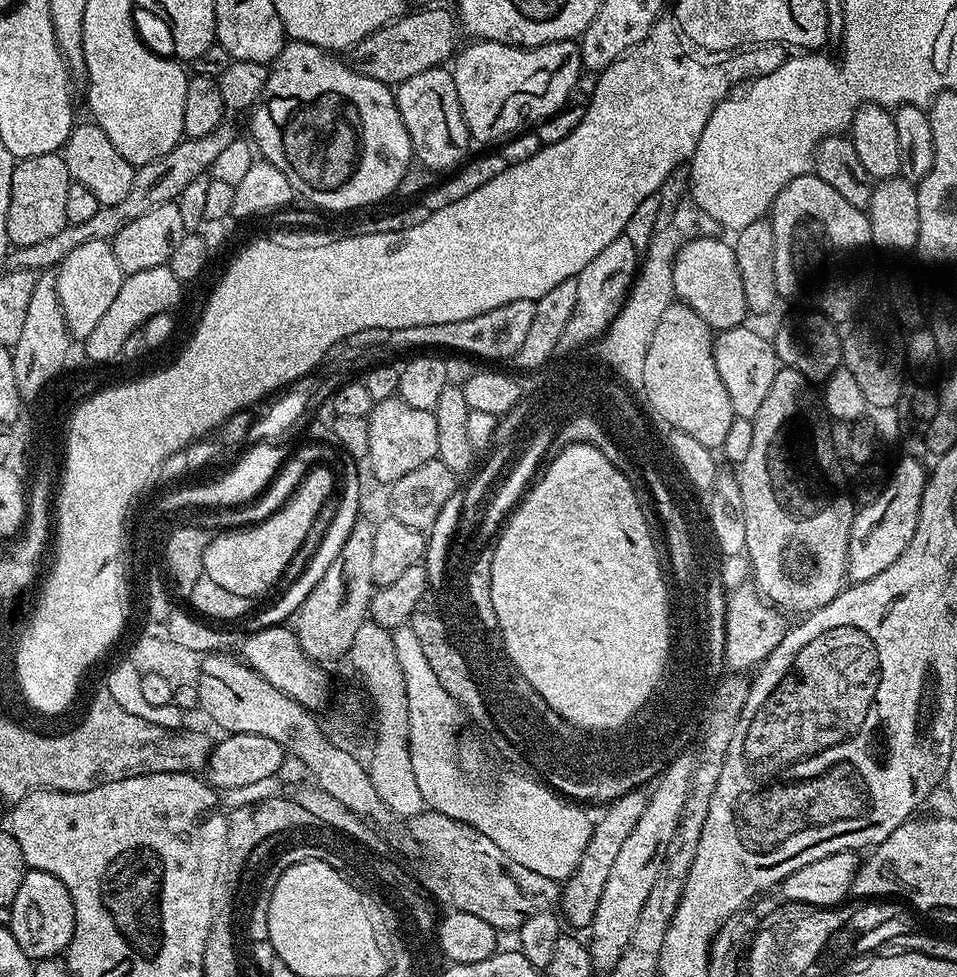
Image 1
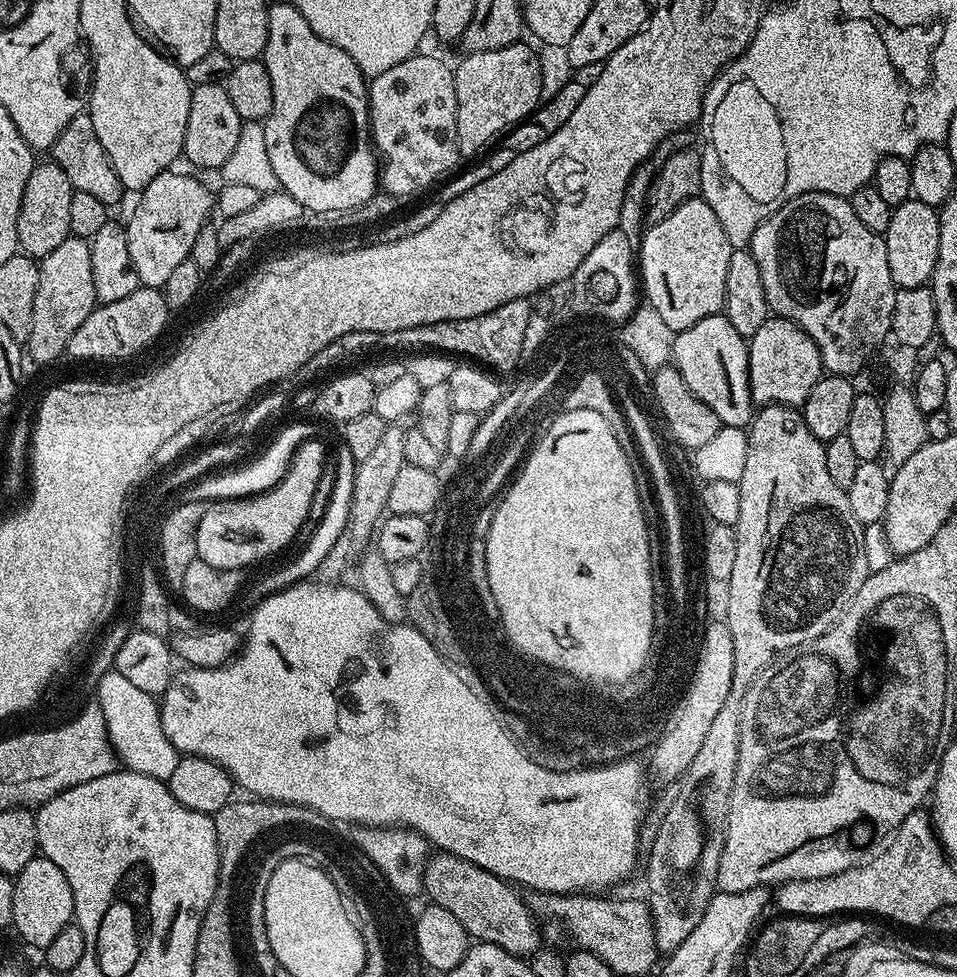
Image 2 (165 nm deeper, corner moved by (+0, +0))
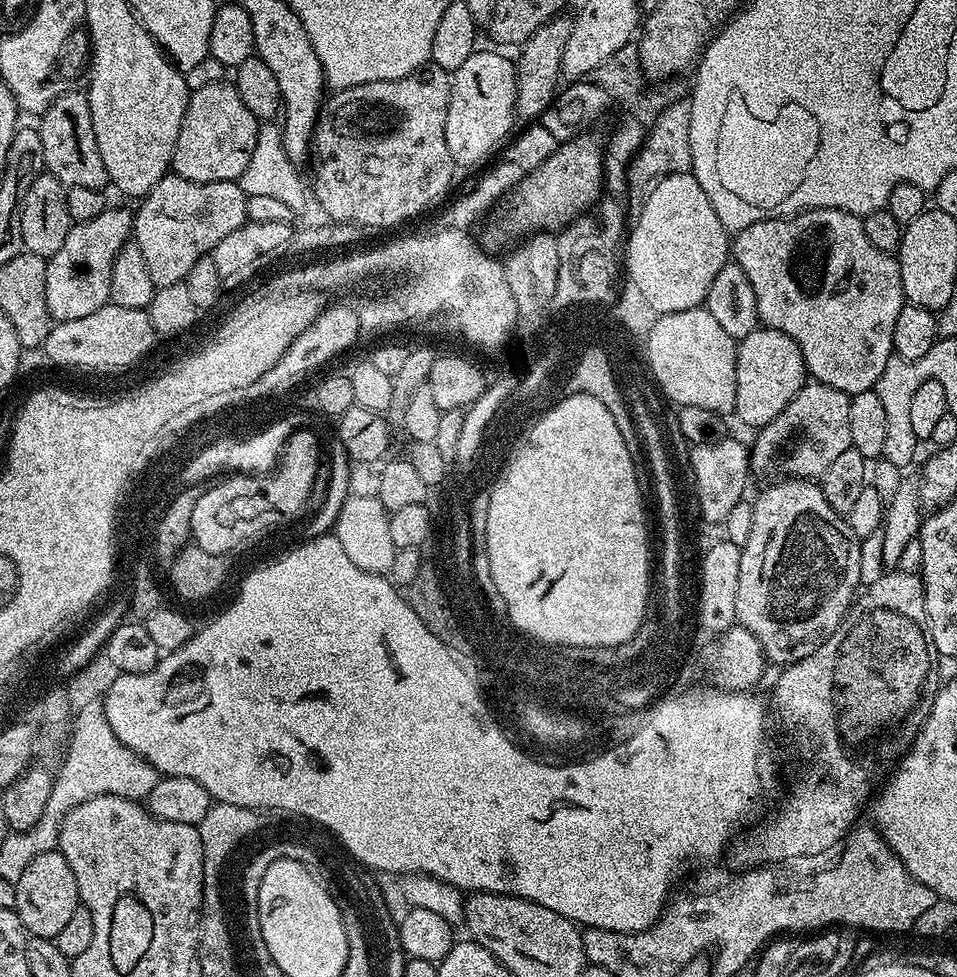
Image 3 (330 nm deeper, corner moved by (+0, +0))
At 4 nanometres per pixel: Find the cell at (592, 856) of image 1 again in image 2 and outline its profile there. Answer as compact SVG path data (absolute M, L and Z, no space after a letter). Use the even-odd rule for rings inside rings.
M723 619L714 621L712 625L710 625L709 623L707 627L704 628L704 630L706 632L707 644L704 644L703 659L700 659L699 673L694 674L693 680L690 682L688 688L683 691L682 695L676 701L675 707L672 708L667 720L664 721L662 731L656 737L654 743L650 748L650 754L652 754L652 757L649 758L648 764L646 760L646 768L647 771L650 773L651 779L653 776L654 779L661 780L661 782L664 784L670 783L671 780L672 783L679 781L680 777L683 776L684 771L686 771L687 768L690 766L690 762L694 762L694 757L698 755L698 749L702 747L702 741L706 739L706 730L710 730L710 722L714 722L714 717L718 715L718 710L722 710L722 702L726 702L726 694L730 694L730 686L732 685L732 675L734 674L734 638L730 638L730 630L728 629L727 623L725 623Z

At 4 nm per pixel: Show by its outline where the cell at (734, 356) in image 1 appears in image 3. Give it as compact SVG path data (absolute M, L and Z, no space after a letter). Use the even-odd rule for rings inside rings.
M687 308L656 316L649 340L649 359L661 384L677 400L687 401L687 408L698 406L711 412L727 413L736 395L736 345L708 309Z

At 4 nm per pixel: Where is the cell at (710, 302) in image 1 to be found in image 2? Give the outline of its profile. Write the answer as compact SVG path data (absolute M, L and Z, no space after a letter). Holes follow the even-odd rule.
M703 198L687 200L669 216L662 218L662 222L651 225L647 231L640 242L638 240L638 280L643 295L644 292L648 295L646 300L651 308L675 333L694 326L694 322L702 322L702 318L717 315L724 307L726 266L730 266L733 250L726 230L722 230L722 222L718 222L718 214L710 210Z

